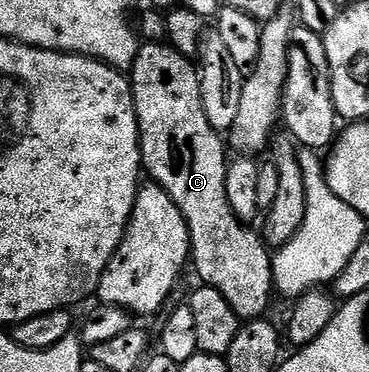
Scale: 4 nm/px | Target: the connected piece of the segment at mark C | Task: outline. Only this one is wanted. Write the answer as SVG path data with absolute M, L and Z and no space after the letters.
M145 42L140 48L140 52L136 54L136 60L132 62L130 68L130 82L132 85L132 96L134 97L134 105L136 106L136 116L138 117L138 129L140 130L140 157L142 160L142 167L145 172L148 171L151 182L157 183L165 193L174 201L174 205L178 205L178 209L182 213L182 217L188 226L190 233L190 241L192 242L192 249L190 252L190 263L196 271L200 274L199 282L205 287L213 287L218 289L218 293L222 293L222 297L226 297L226 301L230 301L230 309L234 309L234 313L242 321L250 319L259 319L267 316L268 302L274 296L274 288L272 285L272 255L267 243L261 238L259 234L251 226L245 225L237 219L235 213L230 209L230 201L226 201L226 173L228 172L229 160L224 159L224 147L226 151L226 143L222 140L221 132L215 131L210 125L210 121L206 121L206 109L202 105L202 89L200 88L200 72L197 64L191 58L182 53L178 53L178 49L174 49L167 42Z

